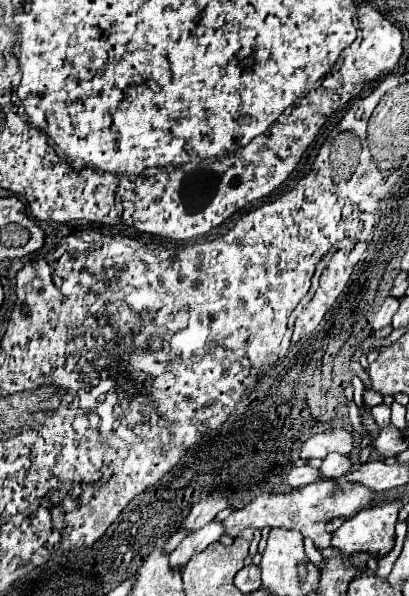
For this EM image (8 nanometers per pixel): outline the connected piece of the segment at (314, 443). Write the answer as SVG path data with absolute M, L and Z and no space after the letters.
M333 429L329 433L309 437L303 443L299 457L307 461L307 459L325 459L329 453L349 455L351 447L353 447L351 433L345 431L345 429Z

